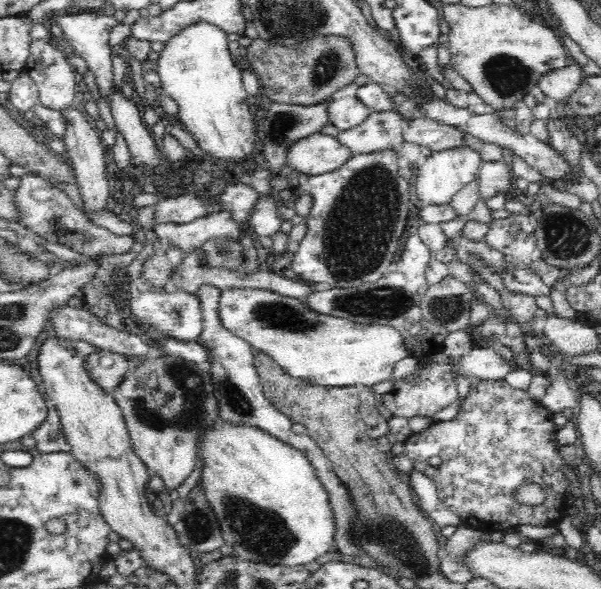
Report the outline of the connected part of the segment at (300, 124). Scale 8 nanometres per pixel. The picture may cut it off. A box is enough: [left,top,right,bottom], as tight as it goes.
[258,101,330,181]

